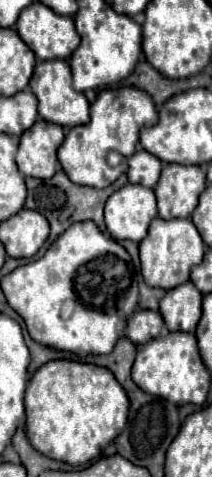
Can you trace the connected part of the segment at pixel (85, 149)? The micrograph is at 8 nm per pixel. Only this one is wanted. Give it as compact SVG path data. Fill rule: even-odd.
M135 87L105 89L97 95L97 101L91 105L91 121L87 125L71 127L67 131L63 145L57 149L57 159L73 183L103 189L111 185L121 173L127 171L125 163L111 167L107 163L107 153L117 151L125 157L133 155L141 127L151 127L155 123L157 123L157 111L149 95L143 95L143 91Z

